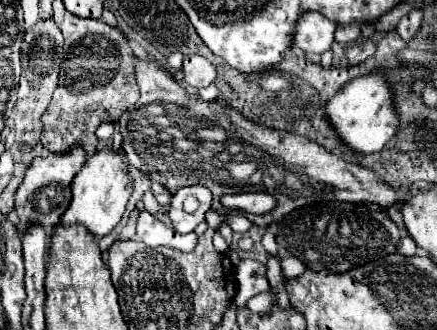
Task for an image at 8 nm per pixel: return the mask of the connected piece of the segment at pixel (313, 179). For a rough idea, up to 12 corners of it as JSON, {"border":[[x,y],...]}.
{"border":[[135,58],[119,118],[131,166],[169,192],[401,202],[313,140],[189,96]]}

